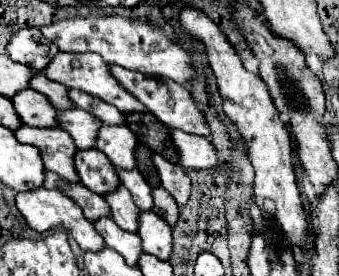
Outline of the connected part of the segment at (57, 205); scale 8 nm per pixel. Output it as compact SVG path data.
M35 189L35 191L23 191L23 193L17 193L17 207L21 211L21 215L25 217L25 221L29 223L31 229L43 233L43 231L49 231L49 229L57 229L61 227L63 231L71 233L73 239L79 243L79 247L83 251L101 251L105 247L105 241L103 237L97 233L95 225L91 221L85 219L81 207L69 199L67 195L63 195L61 191L55 191L55 189Z

